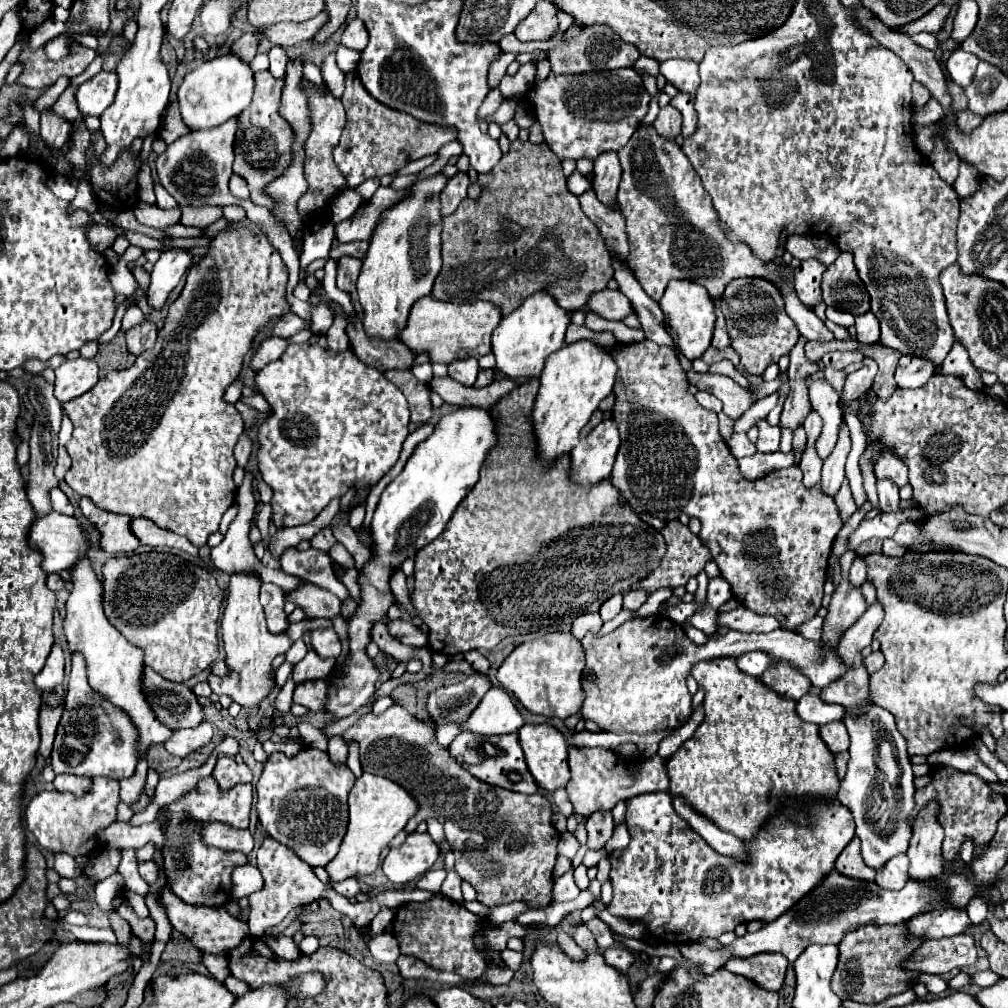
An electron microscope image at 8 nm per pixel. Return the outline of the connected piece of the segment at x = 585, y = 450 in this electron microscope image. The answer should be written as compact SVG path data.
M608 415L572 451L572 479L590 485L608 479L618 447L620 447L618 425L614 417Z

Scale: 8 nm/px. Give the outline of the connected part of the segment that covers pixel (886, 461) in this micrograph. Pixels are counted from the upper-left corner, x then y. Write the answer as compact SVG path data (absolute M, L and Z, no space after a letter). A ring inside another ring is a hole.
M884 449L876 461L876 477L890 477L898 487L902 487L908 483L908 467L900 457L896 457L896 453L892 453L892 449Z

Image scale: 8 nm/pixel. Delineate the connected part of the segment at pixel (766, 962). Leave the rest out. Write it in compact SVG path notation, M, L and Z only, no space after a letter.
M760 953L756 957L730 957L724 967L742 977L748 977L764 989L778 991L784 983L788 961L784 961L784 957L778 953Z

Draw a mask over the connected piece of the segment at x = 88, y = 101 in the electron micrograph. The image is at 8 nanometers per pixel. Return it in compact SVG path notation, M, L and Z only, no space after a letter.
M100 71L86 83L82 83L76 91L78 107L84 115L100 117L102 111L114 101L114 93L118 87L118 77L114 71Z

